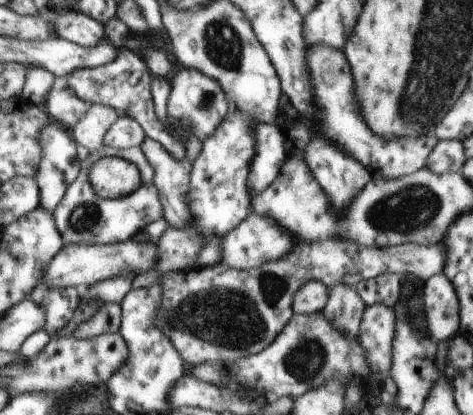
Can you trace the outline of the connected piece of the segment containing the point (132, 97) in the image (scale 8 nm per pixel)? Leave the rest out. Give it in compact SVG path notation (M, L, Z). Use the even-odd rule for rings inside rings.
M116 17L107 22L104 25L106 39L119 49L119 53L117 53L115 59L107 65L95 68L75 69L63 80L59 79L57 84L63 84L65 87L71 88L81 100L84 100L90 106L93 104L104 104L107 107L115 108L118 113L129 116L141 125L146 138L157 141L157 143L163 145L171 153L171 157L175 157L177 161L181 161L181 159L186 158L186 145L179 143L161 125L161 121L155 115L153 97L151 97L151 85L154 77L149 73L149 69L147 69L147 65L139 53L131 51L131 49L123 45L123 41L127 40L129 30L129 27Z

